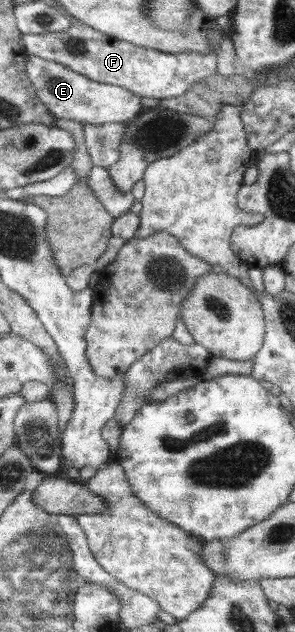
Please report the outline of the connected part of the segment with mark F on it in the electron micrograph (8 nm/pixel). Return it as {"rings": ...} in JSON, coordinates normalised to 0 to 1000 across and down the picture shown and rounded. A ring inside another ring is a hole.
{"rings":[[[285,36],[237,40],[217,51],[78,54],[71,71],[88,89],[108,85],[200,98],[305,127],[410,136],[488,155],[583,157],[617,152],[675,127],[736,116],[736,87],[719,82],[569,85],[383,62]]]}

